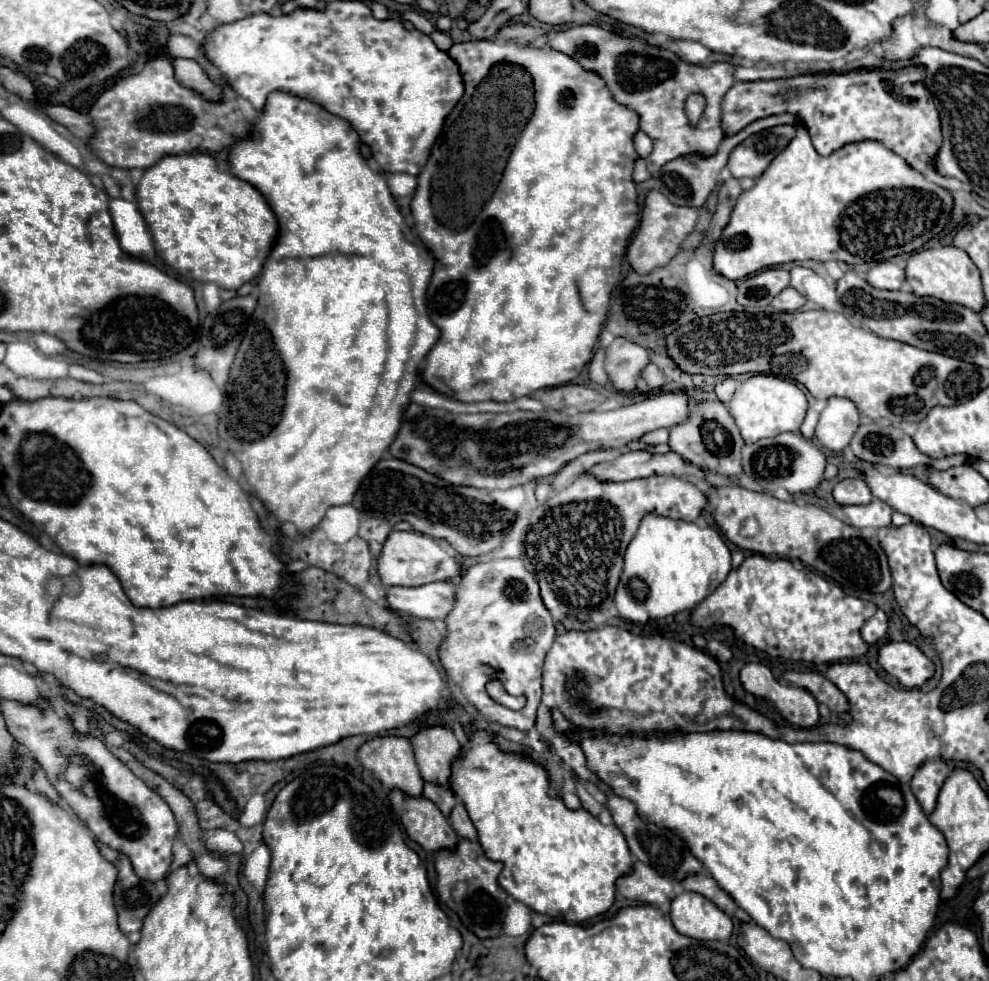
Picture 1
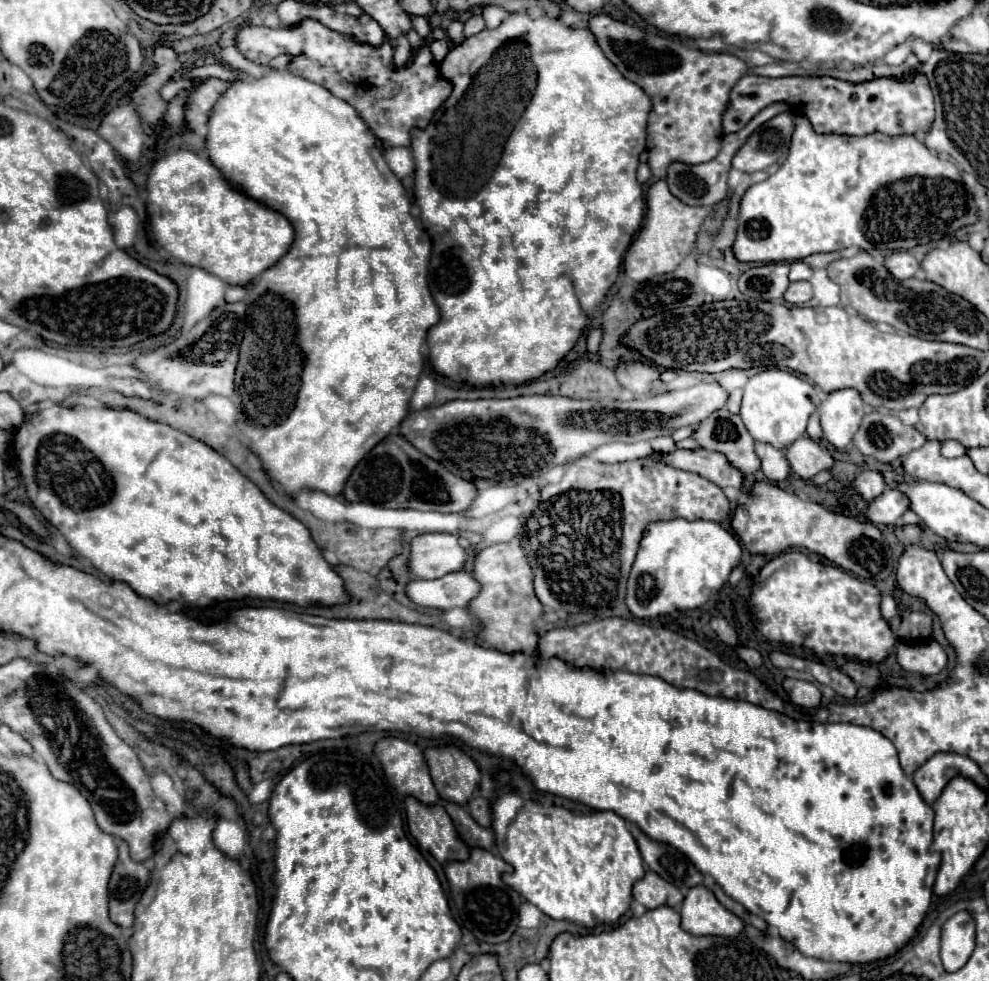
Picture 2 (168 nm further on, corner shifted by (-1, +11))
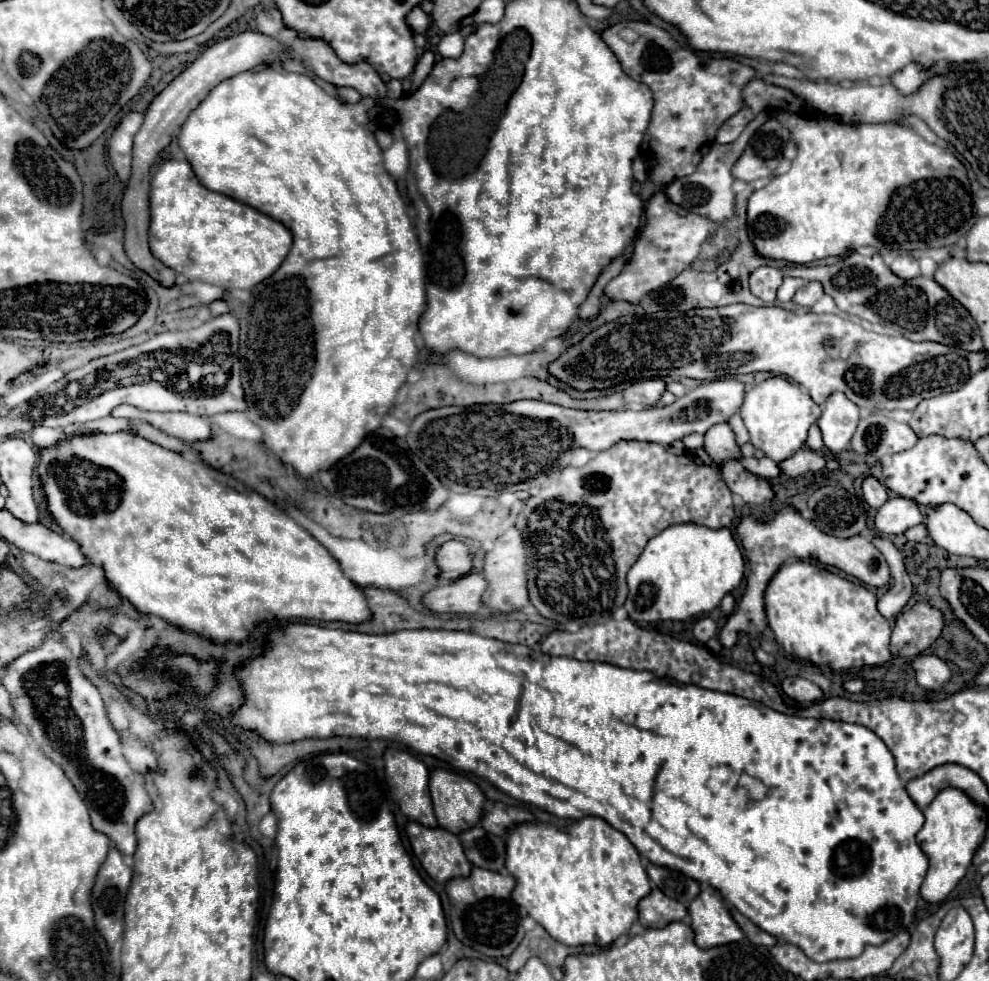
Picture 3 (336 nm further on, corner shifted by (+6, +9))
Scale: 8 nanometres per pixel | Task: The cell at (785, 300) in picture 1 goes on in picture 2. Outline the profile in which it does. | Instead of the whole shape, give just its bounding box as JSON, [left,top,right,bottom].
[784,281,812,305]

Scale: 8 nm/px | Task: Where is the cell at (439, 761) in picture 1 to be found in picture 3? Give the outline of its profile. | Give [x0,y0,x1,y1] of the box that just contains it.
[429,769,485,835]

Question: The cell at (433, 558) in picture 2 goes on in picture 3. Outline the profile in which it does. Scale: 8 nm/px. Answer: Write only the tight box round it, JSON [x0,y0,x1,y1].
[437,541,473,581]

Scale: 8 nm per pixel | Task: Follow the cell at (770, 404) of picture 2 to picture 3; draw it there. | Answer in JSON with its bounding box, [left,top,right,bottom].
[741,377,821,461]

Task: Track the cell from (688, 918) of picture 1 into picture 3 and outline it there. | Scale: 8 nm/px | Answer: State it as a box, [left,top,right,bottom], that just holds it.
[689,887,743,949]

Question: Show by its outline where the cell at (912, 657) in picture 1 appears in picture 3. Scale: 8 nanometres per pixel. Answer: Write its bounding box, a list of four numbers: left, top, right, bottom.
[913,655,951,691]

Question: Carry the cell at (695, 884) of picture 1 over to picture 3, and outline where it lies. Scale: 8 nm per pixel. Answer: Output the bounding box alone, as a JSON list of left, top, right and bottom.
[731,909,779,947]

